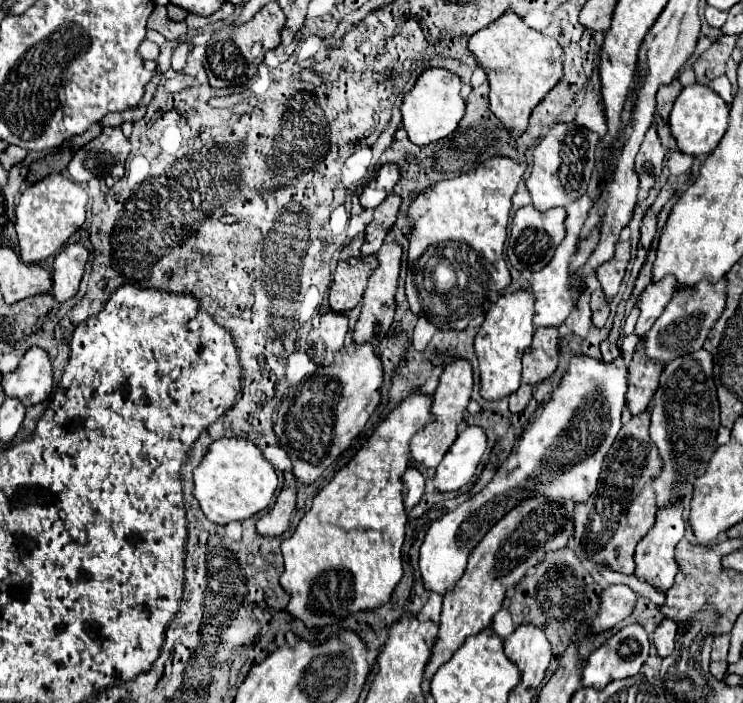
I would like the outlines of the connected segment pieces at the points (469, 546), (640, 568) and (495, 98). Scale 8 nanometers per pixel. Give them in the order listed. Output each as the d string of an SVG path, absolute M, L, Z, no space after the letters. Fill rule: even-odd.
M636 335L624 337L620 357L610 363L588 355L572 357L560 385L550 393L550 399L538 407L536 415L518 437L512 453L496 469L490 483L430 525L420 549L420 571L428 591L444 595L446 589L454 587L466 567L468 553L480 543L490 527L494 527L494 523L498 523L520 501L546 497L560 503L586 503L586 499L596 491L602 461L612 449L622 425L620 417L626 405L628 361L636 351L638 341Z
M676 501L674 505L668 505L664 511L660 511L656 515L654 527L636 545L636 553L634 553L636 573L634 575L638 579L646 581L648 585L652 585L658 593L666 593L674 583L674 577L676 577L676 571L678 571L678 565L674 561L674 547L684 537L684 531L686 531L686 525L684 525L684 519L682 519L682 501Z
M508 11L488 27L474 33L468 41L468 49L488 75L490 111L514 139L520 137L528 127L534 107L562 79L564 53L560 43L530 29L514 11Z

